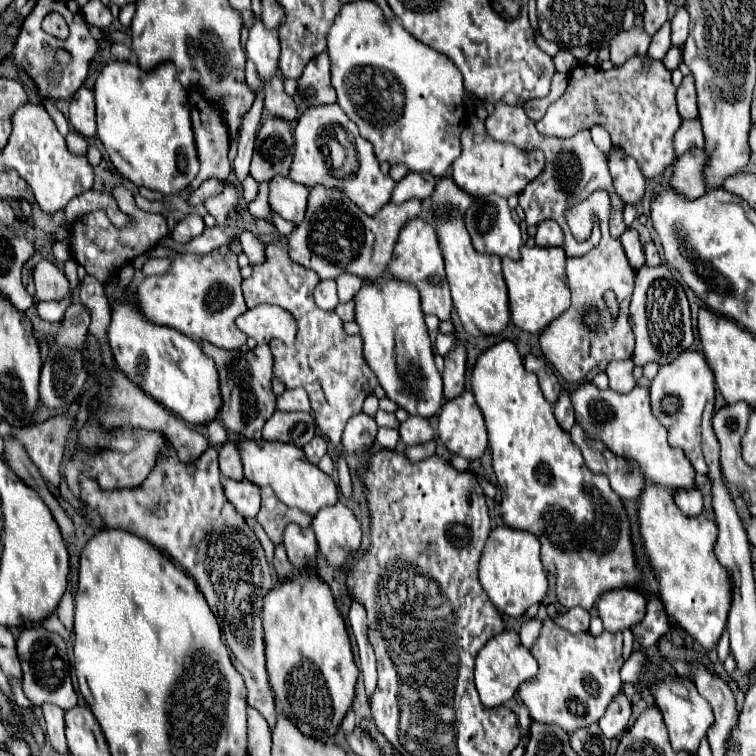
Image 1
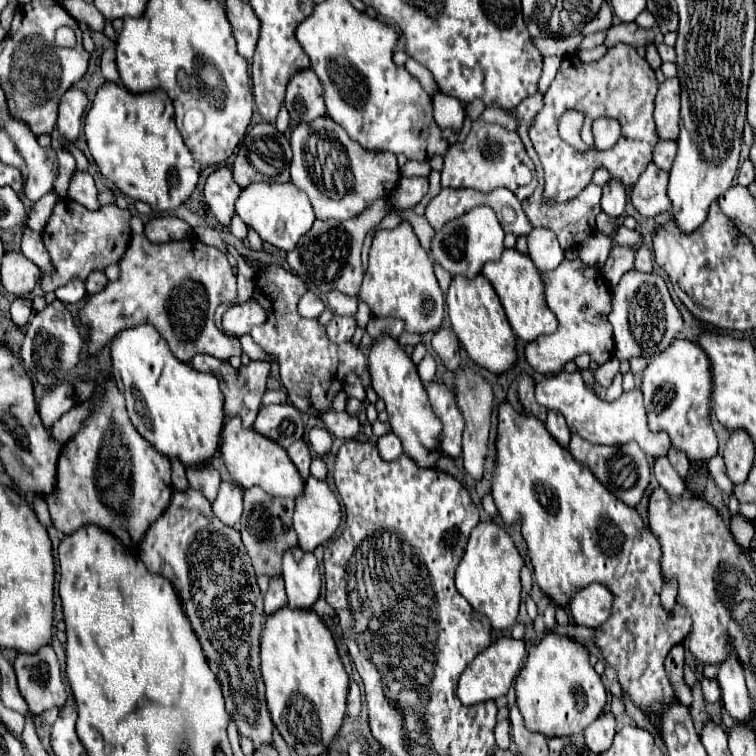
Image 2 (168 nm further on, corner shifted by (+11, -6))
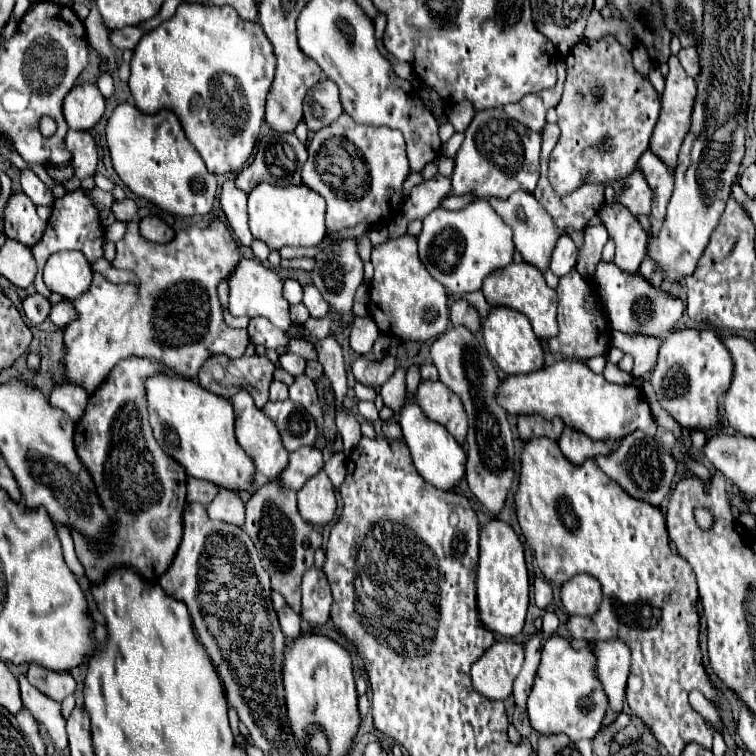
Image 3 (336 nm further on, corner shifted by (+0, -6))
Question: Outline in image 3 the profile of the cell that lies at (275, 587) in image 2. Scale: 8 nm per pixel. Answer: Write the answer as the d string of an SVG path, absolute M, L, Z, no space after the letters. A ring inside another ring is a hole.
M284 606L282 610L278 610L278 618L280 618L280 626L282 626L282 632L286 636L286 640L294 640L300 636L300 626L302 626L302 616L292 608L292 606Z

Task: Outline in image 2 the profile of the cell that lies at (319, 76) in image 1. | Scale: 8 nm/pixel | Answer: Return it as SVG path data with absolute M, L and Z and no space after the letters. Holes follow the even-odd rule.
M311 68L291 78L285 96L285 108L289 110L291 120L295 124L313 122L315 118L325 116L323 86Z

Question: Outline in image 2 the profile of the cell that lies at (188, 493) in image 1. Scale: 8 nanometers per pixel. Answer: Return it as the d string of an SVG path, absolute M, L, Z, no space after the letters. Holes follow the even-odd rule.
M189 488L187 492L173 492L173 498L167 510L147 530L143 538L143 546L139 550L139 558L143 560L143 564L147 566L151 574L165 576L167 580L171 580L173 588L177 590L183 602L185 614L193 626L193 632L197 634L203 646L207 662L211 670L215 672L215 676L219 678L219 684L225 696L225 708L231 714L233 722L237 724L239 734L253 740L253 750L259 750L265 744L273 746L273 722L267 710L265 686L263 686L261 668L259 668L259 638L265 624L263 622L265 620L263 596L259 592L257 576L253 572L251 560L247 556L247 550L241 542L239 532L225 526L213 516L211 504L203 498L201 492L193 488Z

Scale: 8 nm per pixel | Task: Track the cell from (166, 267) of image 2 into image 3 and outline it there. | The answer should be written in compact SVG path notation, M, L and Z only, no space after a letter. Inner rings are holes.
M214 220L208 228L188 228L178 232L176 238L168 244L154 244L140 234L140 228L136 224L138 222L130 222L126 236L116 244L118 252L112 264L114 268L132 270L140 280L138 286L110 284L104 276L96 272L90 288L74 300L78 316L72 320L72 324L68 324L68 330L64 332L66 376L70 382L86 388L88 394L92 394L92 390L96 390L96 386L100 386L100 382L108 378L110 370L120 360L130 356L156 358L174 374L184 378L196 378L202 364L212 354L226 354L228 358L240 358L244 356L244 350L250 344L246 330L236 330L226 326L222 316L222 306L216 294L218 282L226 278L232 266L240 260L238 246L232 234L228 232L228 228L220 220Z

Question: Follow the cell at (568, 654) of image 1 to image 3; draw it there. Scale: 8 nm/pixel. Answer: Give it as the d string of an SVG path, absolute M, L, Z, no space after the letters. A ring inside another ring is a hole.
M558 634L550 636L542 646L542 660L528 696L528 718L532 728L542 734L564 732L576 740L590 740L600 730L606 710L608 696L596 678L596 658L592 652L574 650L570 640Z

